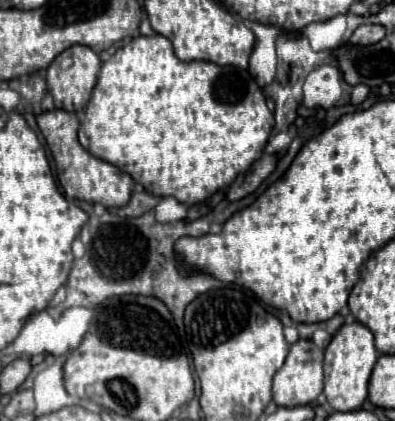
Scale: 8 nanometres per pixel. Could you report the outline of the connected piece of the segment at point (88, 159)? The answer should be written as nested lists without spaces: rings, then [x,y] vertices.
[[[65,109],[43,111],[41,115],[37,115],[37,125],[39,125],[41,133],[45,135],[45,141],[51,149],[51,155],[53,155],[55,167],[57,167],[57,177],[59,177],[59,183],[67,197],[83,199],[89,203],[101,203],[105,207],[127,205],[127,201],[131,197],[131,187],[133,187],[131,175],[119,171],[115,165],[111,165],[107,161],[93,157],[79,145],[79,141],[77,141],[79,119],[75,117],[75,113],[69,113]]]

